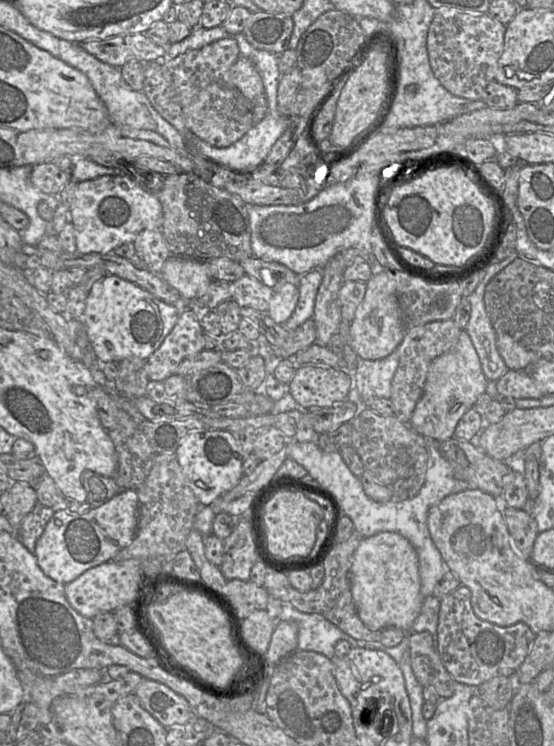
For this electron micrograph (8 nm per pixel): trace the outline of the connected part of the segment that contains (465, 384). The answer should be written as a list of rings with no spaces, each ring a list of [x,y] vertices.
[[[462,331],[456,345],[431,363],[423,394],[416,404],[409,426],[429,441],[443,442],[453,438],[458,422],[473,408],[478,397],[486,392],[487,384],[471,338]]]

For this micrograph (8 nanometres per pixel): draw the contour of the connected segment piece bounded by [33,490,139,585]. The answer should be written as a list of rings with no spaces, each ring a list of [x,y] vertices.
[[[122,490],[103,505],[83,513],[54,512],[33,553],[39,567],[46,576],[66,585],[86,570],[111,561],[133,541],[138,525],[138,507],[136,490]]]

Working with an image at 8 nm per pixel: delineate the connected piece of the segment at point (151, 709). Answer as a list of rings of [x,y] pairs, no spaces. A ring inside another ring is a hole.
[[[142,678],[134,694],[143,708],[165,728],[186,725],[194,717],[188,701],[163,683]]]

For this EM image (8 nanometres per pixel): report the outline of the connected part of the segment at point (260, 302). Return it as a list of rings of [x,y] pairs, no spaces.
[[[244,275],[231,283],[231,295],[239,307],[250,307],[266,311],[273,295],[273,290],[256,279]]]

